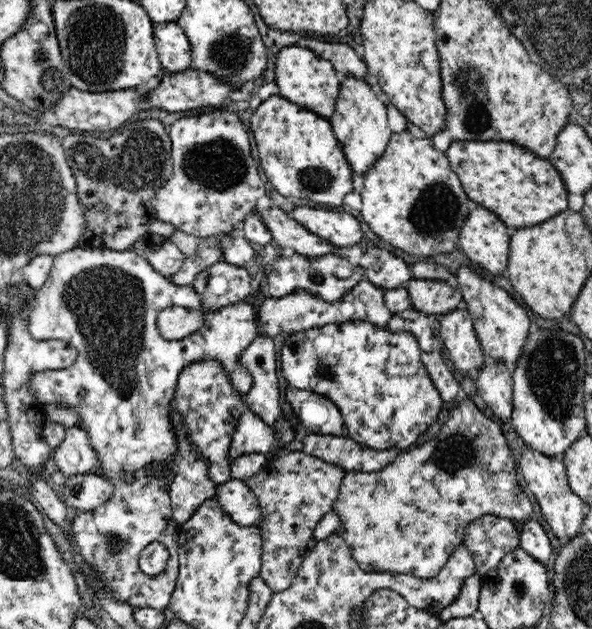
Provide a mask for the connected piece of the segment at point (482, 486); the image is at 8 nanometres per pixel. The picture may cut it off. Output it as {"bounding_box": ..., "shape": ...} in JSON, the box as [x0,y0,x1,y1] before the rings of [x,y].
{"bounding_box":[334,397,533,579],"shape":[[[462,397],[458,400],[457,408],[451,410],[449,420],[443,424],[443,428],[433,436],[429,442],[424,443],[421,447],[414,447],[409,450],[402,450],[397,459],[381,472],[358,472],[346,471],[340,486],[340,492],[337,500],[334,502],[335,512],[338,512],[342,522],[339,534],[345,540],[347,547],[350,549],[352,558],[357,561],[357,566],[363,572],[396,572],[397,574],[407,574],[417,576],[422,579],[433,578],[441,571],[441,568],[449,561],[453,550],[464,542],[466,528],[469,523],[477,521],[485,516],[498,516],[501,518],[511,519],[513,521],[524,521],[531,512],[533,512],[533,502],[523,492],[523,488],[517,482],[517,470],[515,470],[515,460],[509,448],[508,442],[502,434],[499,424],[494,420],[485,418],[483,412],[471,401],[469,397]]]}

